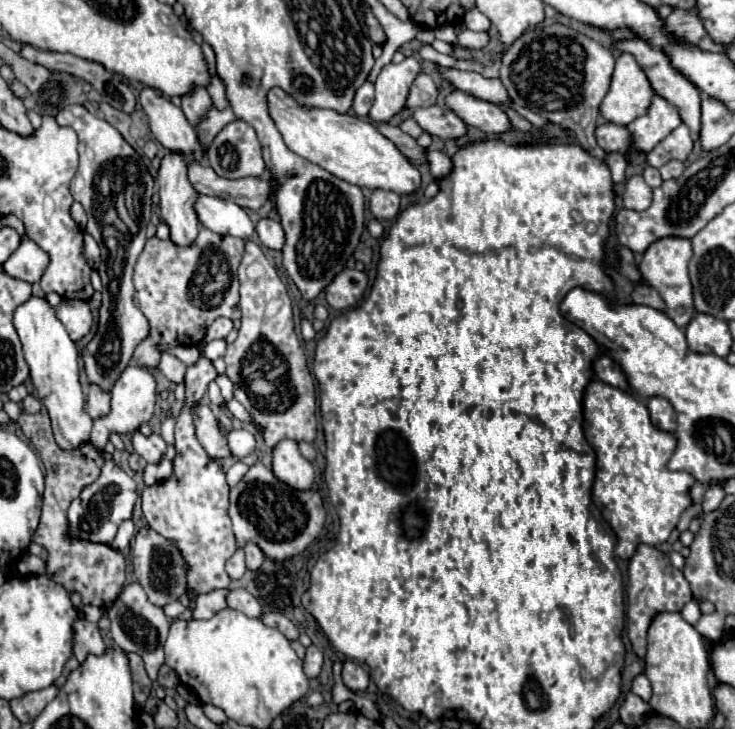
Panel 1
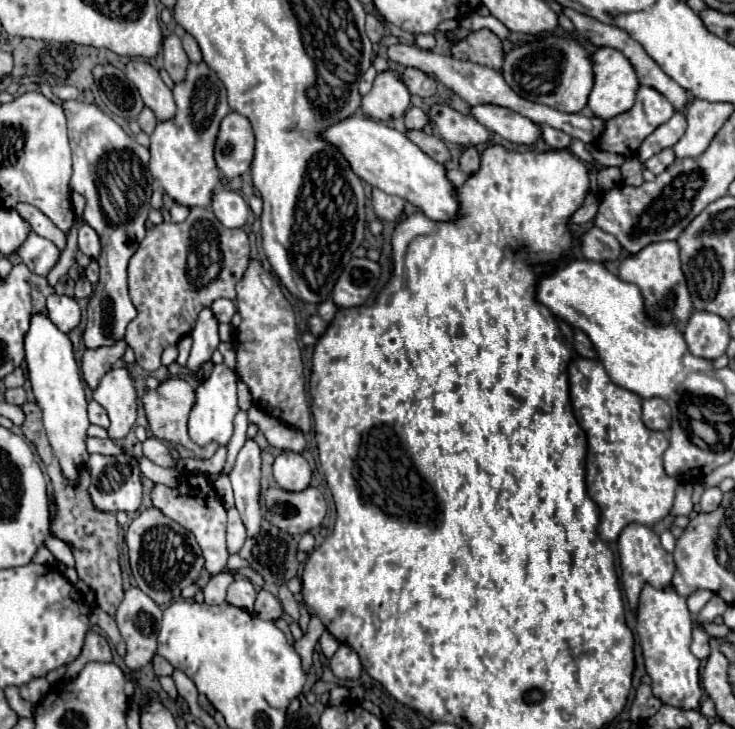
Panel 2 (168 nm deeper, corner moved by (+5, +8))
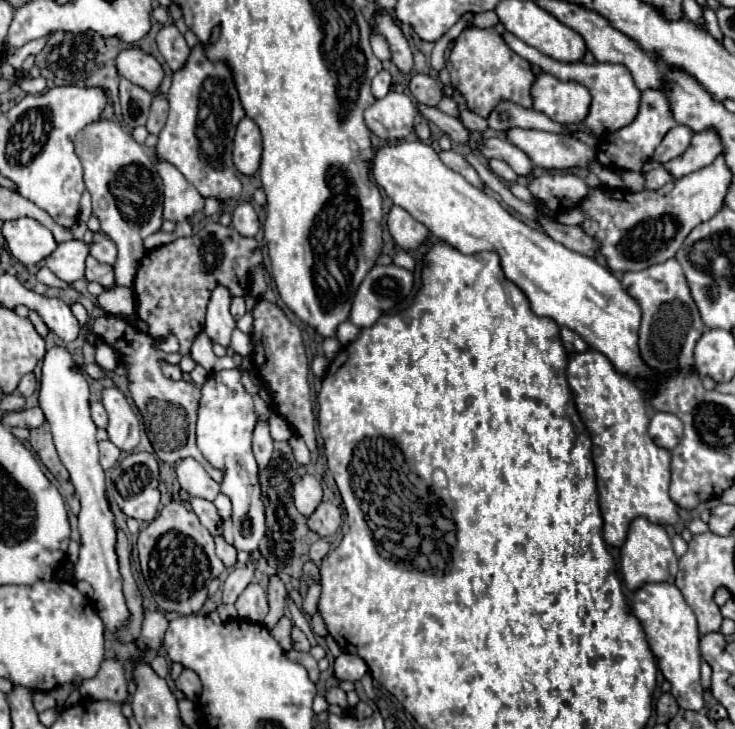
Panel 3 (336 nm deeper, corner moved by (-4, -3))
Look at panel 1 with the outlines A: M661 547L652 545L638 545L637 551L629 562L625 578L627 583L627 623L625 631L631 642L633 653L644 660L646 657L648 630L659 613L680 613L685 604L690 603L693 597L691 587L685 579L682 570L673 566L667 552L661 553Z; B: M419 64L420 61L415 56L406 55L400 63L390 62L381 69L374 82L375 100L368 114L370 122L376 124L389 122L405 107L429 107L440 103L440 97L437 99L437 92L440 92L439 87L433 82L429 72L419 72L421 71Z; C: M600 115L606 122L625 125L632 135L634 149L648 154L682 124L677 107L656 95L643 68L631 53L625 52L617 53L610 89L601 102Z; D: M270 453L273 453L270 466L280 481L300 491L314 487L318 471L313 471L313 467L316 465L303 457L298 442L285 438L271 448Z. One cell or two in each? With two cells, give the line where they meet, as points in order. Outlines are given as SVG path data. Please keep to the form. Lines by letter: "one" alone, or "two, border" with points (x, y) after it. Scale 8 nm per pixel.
A: one
B: two, border (420, 74), (410, 84), (405, 100), (406, 106)
C: two, border (655, 94), (646, 112), (634, 118), (626, 126)
D: one

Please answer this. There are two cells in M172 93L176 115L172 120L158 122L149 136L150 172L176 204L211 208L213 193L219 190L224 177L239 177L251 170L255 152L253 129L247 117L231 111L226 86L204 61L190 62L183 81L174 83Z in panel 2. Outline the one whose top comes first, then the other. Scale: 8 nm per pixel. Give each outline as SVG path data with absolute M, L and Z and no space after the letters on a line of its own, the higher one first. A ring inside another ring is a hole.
M204 61L190 62L183 81L174 83L172 93L176 115L172 120L158 122L149 136L150 172L156 183L162 183L160 189L176 204L211 208L213 193L219 190L224 178L217 169L215 145L221 121L231 113L226 86Z
M231 111L221 121L215 145L215 160L227 179L239 177L251 170L255 152L255 136L250 121L237 111Z

